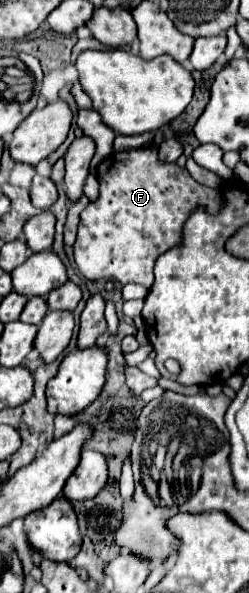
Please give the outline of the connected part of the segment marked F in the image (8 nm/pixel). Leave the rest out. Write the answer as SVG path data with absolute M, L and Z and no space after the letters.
M147 146L139 150L125 150L125 152L113 152L105 162L97 168L97 180L99 180L99 198L95 202L89 202L89 206L81 212L79 222L79 234L75 242L75 262L79 272L87 280L117 280L121 284L143 284L145 288L151 288L153 284L153 264L159 254L165 250L177 246L181 242L181 228L183 222L189 218L189 212L203 204L209 214L215 214L221 206L221 194L219 190L207 188L193 180L185 168L179 168L177 164L161 162L157 156L157 150Z

